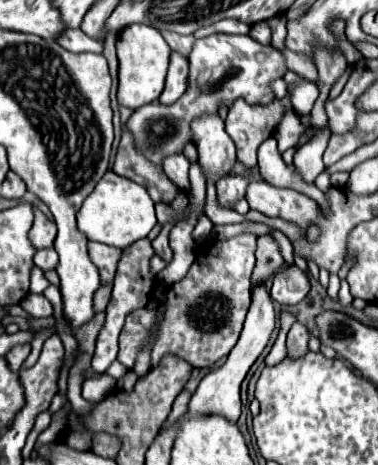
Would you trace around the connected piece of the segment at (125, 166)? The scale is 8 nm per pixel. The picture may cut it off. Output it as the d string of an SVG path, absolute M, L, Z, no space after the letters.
M122 127L122 139L120 139L120 147L118 147L112 171L118 173L120 177L126 177L144 185L154 203L164 201L170 205L178 197L178 193L182 193L182 189L168 179L168 175L162 171L160 165L150 163L136 149L134 137L126 127Z

